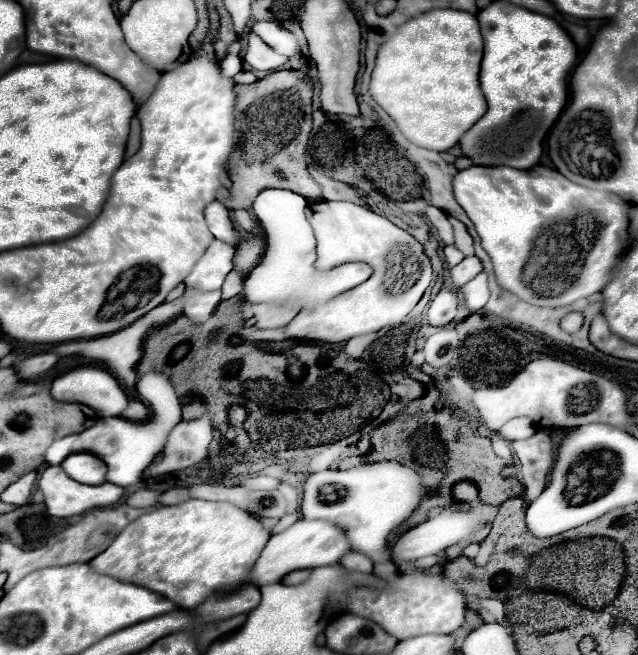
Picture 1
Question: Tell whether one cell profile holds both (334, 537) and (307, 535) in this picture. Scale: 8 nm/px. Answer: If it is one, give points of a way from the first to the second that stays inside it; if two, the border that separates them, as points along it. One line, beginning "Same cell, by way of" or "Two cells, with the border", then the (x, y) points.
Same cell, by way of (317, 529)

